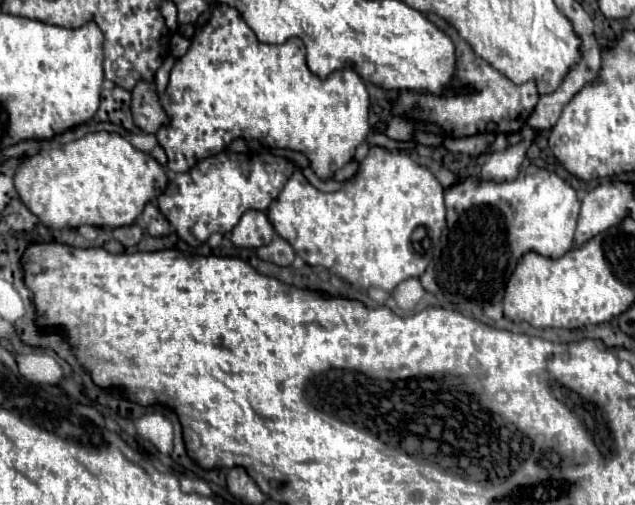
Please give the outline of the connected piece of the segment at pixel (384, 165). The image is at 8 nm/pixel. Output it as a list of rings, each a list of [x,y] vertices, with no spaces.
[[[373,145],[369,155],[361,161],[359,171],[345,183],[341,191],[323,193],[315,189],[301,171],[293,173],[281,195],[271,203],[267,217],[275,231],[285,241],[289,241],[289,245],[305,263],[313,267],[321,265],[331,275],[345,279],[357,289],[379,287],[391,293],[401,281],[409,277],[421,277],[431,261],[433,243],[439,239],[445,227],[443,187],[429,169],[419,167],[403,151],[387,151]]]

